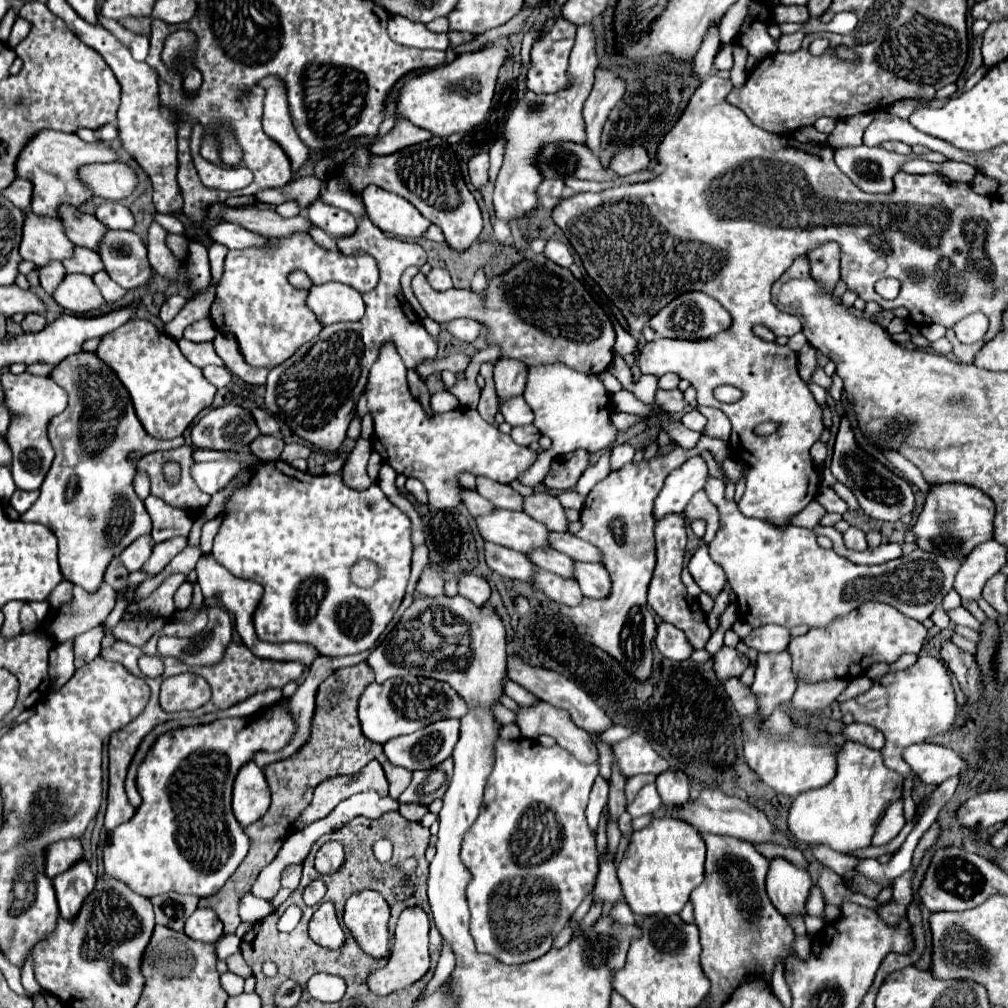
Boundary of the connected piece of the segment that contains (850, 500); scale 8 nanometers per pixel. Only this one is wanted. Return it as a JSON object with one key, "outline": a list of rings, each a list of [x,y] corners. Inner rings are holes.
{"outline":[[[835,483],[835,485],[833,485],[833,491],[835,491],[843,501],[847,501],[849,509],[859,509],[859,503],[855,501],[855,495],[851,493],[851,489],[847,489],[847,487],[841,485],[841,483]]]}

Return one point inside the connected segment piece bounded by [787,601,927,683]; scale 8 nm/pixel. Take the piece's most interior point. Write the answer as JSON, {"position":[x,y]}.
{"position":[875,632]}

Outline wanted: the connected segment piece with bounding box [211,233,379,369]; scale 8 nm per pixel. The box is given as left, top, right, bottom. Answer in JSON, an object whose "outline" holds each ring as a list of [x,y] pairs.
{"outline":[[[303,233],[295,237],[277,239],[271,249],[245,249],[245,251],[229,251],[223,267],[223,275],[217,285],[217,295],[211,305],[211,319],[217,329],[229,331],[237,337],[243,357],[255,367],[279,365],[291,357],[303,343],[317,337],[323,325],[317,321],[315,313],[307,307],[305,299],[309,291],[293,289],[287,281],[287,275],[293,269],[303,269],[315,285],[327,281],[339,281],[367,293],[367,289],[375,287],[379,279],[379,271],[375,261],[365,253],[343,255],[331,253],[315,245],[315,241]]]}

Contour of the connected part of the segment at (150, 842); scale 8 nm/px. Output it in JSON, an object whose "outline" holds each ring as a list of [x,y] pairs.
{"outline":[[[277,701],[273,705],[269,705],[267,709],[259,709],[259,713],[251,715],[251,717],[241,717],[241,719],[217,719],[213,723],[207,723],[207,725],[195,725],[195,727],[181,727],[181,729],[175,729],[175,731],[169,731],[165,735],[161,735],[153,747],[149,749],[147,757],[143,759],[143,763],[139,765],[139,771],[137,771],[137,791],[141,795],[141,807],[137,809],[135,817],[123,825],[119,825],[117,829],[109,831],[107,833],[107,839],[105,839],[105,845],[103,845],[103,867],[105,867],[105,873],[111,875],[111,877],[117,877],[121,879],[123,883],[127,883],[133,891],[137,891],[139,895],[145,895],[145,897],[153,897],[153,895],[161,895],[161,893],[169,893],[169,891],[175,891],[175,893],[191,893],[191,895],[197,895],[197,897],[209,897],[209,895],[215,895],[223,885],[225,881],[235,873],[235,869],[239,867],[239,863],[245,859],[247,851],[249,851],[249,837],[243,833],[243,827],[239,825],[239,821],[235,819],[233,815],[233,809],[231,809],[231,791],[233,791],[233,781],[239,773],[239,769],[249,763],[253,759],[255,753],[259,751],[267,751],[267,753],[275,753],[279,749],[283,749],[285,745],[289,745],[291,737],[295,735],[297,731],[297,723],[291,715],[291,711],[287,709],[287,701]]]}

